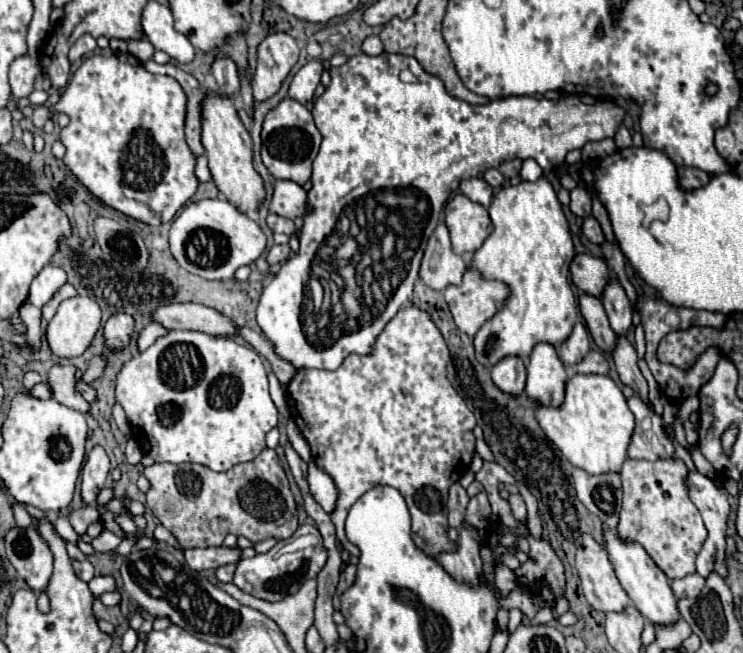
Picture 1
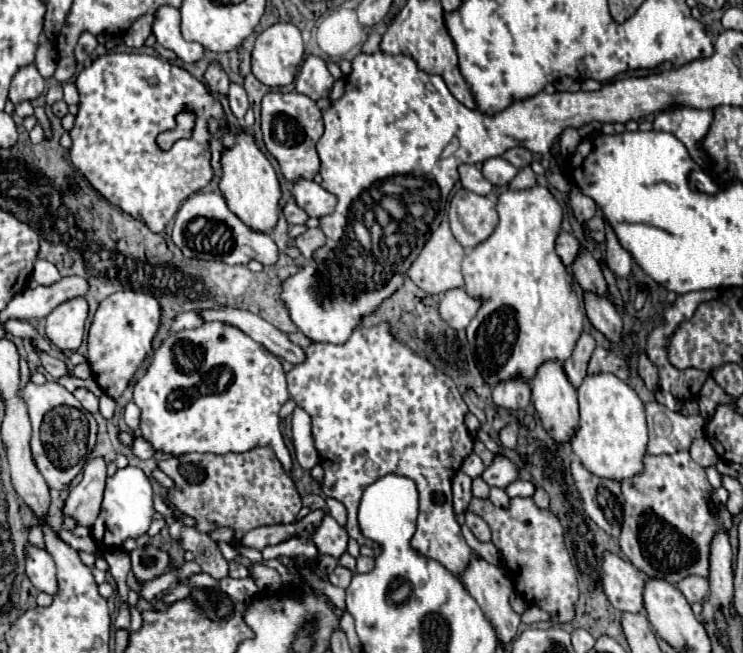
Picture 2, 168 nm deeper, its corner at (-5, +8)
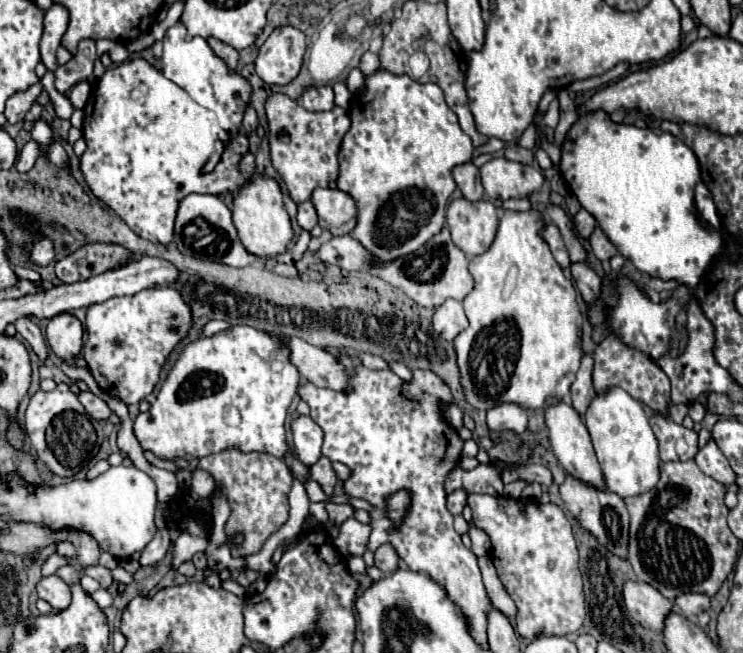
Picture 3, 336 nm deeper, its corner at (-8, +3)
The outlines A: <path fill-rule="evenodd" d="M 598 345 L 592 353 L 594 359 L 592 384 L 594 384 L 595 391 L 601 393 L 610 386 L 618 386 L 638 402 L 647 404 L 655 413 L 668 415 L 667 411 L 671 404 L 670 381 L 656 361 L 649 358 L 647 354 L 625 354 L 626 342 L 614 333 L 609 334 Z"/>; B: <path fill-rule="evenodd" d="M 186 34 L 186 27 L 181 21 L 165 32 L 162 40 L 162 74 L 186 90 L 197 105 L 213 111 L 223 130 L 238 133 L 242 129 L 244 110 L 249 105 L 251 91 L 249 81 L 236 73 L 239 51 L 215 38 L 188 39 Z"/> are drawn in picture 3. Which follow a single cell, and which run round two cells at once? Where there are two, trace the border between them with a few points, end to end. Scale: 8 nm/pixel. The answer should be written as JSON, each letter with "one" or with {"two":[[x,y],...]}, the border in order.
{"A":"one","B":{"two":[[206,39],[208,46],[226,67],[235,71]]}}

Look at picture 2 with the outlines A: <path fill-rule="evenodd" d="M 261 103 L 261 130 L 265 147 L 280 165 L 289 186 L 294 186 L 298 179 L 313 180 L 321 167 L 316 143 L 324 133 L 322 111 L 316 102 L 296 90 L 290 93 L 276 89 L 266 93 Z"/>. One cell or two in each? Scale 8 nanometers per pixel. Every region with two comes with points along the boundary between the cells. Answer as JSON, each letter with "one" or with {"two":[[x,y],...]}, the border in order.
{"A":"one"}

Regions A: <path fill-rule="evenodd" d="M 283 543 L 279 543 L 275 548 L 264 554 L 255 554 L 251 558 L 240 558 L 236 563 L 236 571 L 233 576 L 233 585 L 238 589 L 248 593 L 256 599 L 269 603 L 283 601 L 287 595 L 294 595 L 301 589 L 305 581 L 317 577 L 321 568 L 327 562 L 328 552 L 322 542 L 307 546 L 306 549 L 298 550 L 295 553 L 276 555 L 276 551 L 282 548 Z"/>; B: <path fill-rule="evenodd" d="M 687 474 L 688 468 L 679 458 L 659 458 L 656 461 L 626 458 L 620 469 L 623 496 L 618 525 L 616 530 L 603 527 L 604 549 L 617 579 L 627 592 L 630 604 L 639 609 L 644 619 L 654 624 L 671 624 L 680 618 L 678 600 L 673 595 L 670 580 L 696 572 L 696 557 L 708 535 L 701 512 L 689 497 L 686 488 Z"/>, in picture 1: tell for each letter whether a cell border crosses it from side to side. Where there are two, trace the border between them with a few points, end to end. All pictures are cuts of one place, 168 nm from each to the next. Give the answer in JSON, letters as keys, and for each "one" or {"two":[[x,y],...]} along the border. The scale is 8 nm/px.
{"A":"one","B":{"two":[[615,531],[624,539],[636,540],[669,580]]}}

